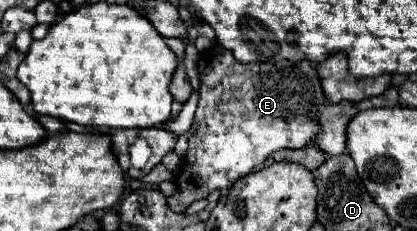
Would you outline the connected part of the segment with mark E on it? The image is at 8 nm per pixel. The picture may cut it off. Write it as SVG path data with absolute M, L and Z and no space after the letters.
M213 44L205 52L201 52L199 58L199 106L195 112L197 130L189 136L189 150L185 164L177 176L177 194L169 198L169 206L175 208L175 212L183 212L193 200L207 198L213 190L223 190L229 186L229 180L237 180L251 170L257 170L263 166L263 162L277 150L283 148L305 148L309 146L315 136L321 132L321 124L317 120L319 106L325 104L325 94L321 88L321 80L317 76L317 70L311 62L295 62L287 66L275 66L267 62L253 62L253 64L241 64L237 60L231 60L231 54L221 48L221 44Z

